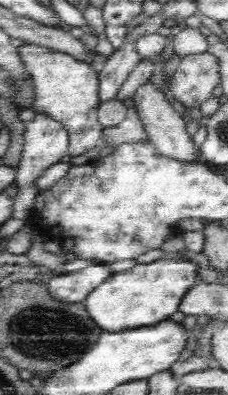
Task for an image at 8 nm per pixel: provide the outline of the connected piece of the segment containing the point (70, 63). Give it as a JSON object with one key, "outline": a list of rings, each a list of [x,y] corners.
{"outline":[[[25,43],[18,48],[19,56],[31,78],[35,100],[32,110],[59,122],[68,132],[67,154],[71,157],[85,154],[95,148],[102,138],[103,125],[98,121],[99,99],[98,72],[90,65],[37,44]]]}

